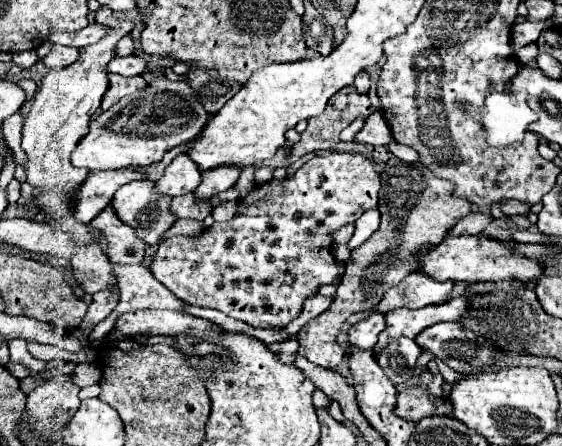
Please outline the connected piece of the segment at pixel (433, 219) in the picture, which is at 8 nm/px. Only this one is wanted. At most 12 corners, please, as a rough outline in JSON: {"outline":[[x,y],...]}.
{"outline":[[422,163],[380,173],[380,229],[352,249],[298,353],[334,369],[372,311],[472,211]]}

